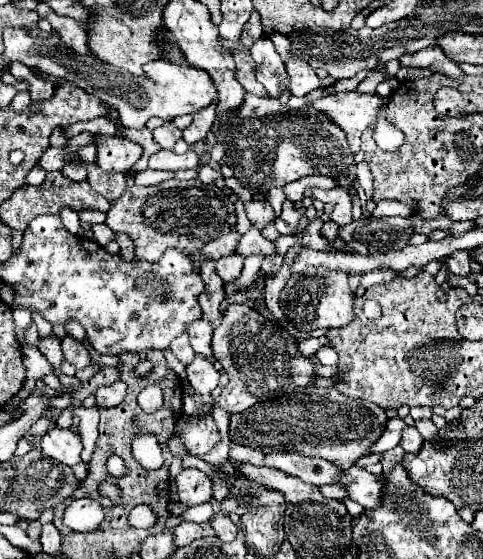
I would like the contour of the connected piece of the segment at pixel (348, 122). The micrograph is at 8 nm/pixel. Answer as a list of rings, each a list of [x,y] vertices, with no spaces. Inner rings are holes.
[[[357,90],[335,92],[309,103],[323,110],[335,124],[339,124],[345,130],[351,150],[355,154],[361,149],[363,132],[375,126],[379,116],[385,116],[387,112],[385,98],[377,92],[375,94],[359,94]]]

